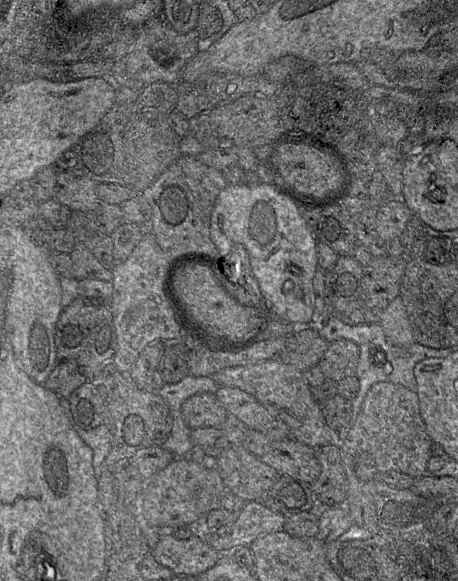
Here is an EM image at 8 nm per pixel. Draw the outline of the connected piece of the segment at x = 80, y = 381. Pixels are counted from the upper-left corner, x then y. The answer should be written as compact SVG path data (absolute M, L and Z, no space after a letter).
M59 361L44 385L60 399L69 399L86 382L87 378L74 361Z

